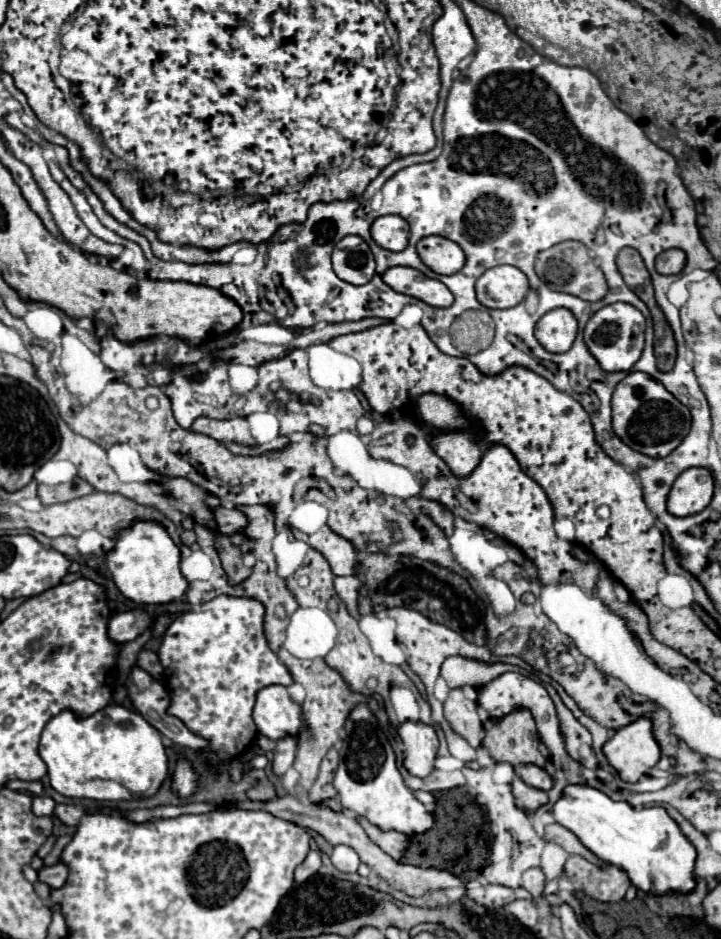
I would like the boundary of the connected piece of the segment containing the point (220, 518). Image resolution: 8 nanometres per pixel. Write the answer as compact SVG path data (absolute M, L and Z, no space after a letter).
M214 507L216 513L216 523L218 529L226 535L234 535L234 533L242 533L248 525L248 519L242 511L238 509L224 509L224 507Z

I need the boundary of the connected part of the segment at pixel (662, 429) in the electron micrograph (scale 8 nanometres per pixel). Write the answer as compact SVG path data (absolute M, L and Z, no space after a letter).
M628 373L614 389L612 395L612 427L614 433L632 449L650 455L670 455L690 431L690 409L682 405L666 387L646 373Z

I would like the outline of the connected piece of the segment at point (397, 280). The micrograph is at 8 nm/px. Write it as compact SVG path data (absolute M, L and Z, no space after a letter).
M396 265L396 267L390 267L382 277L388 285L392 285L394 291L416 297L428 305L448 307L454 301L454 297L450 297L450 289L442 281L430 279L418 269Z

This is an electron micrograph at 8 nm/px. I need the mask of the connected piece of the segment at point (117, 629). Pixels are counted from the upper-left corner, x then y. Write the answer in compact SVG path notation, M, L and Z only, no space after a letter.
M130 609L114 613L108 623L108 635L116 643L128 643L140 637L152 623L152 617L142 609Z

